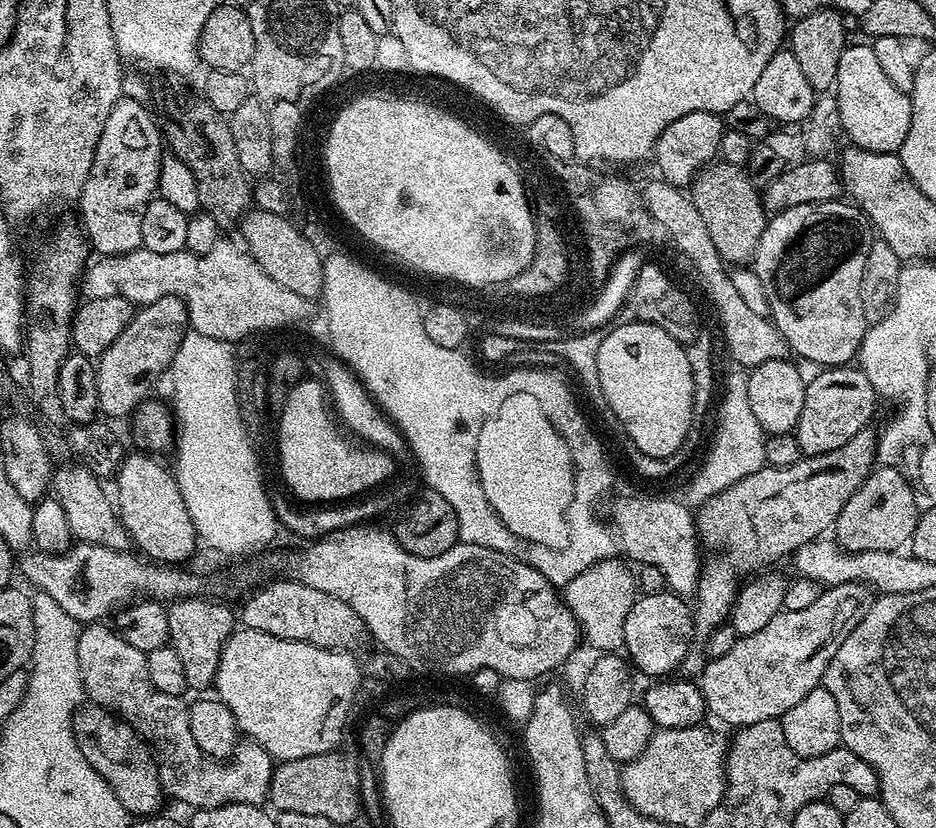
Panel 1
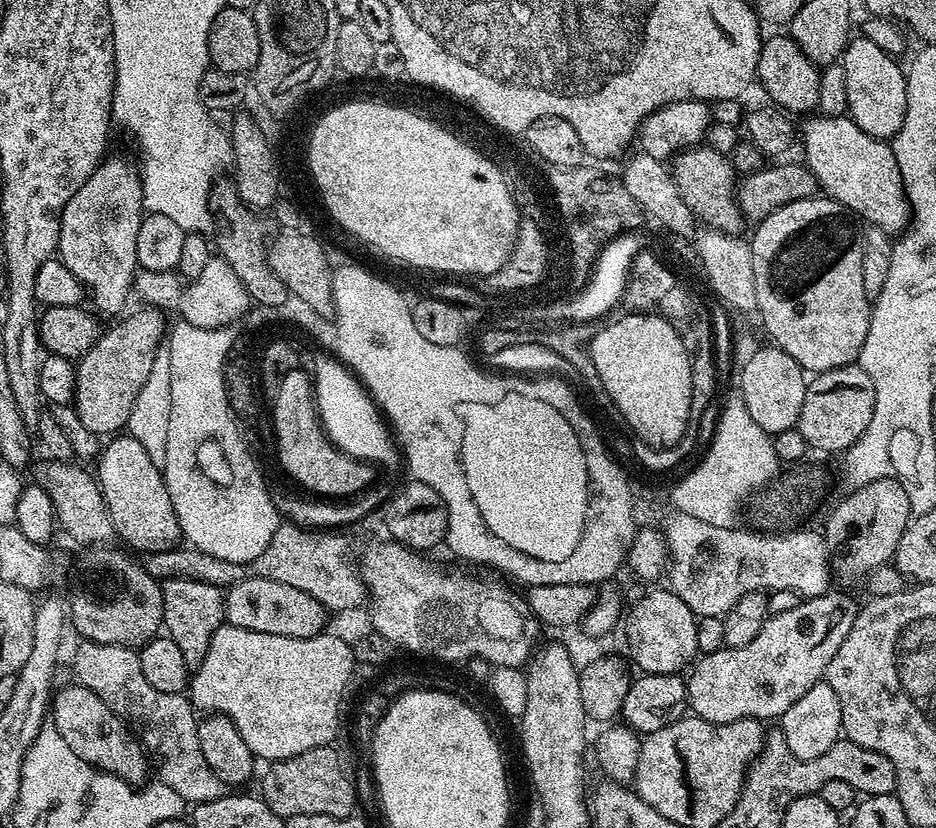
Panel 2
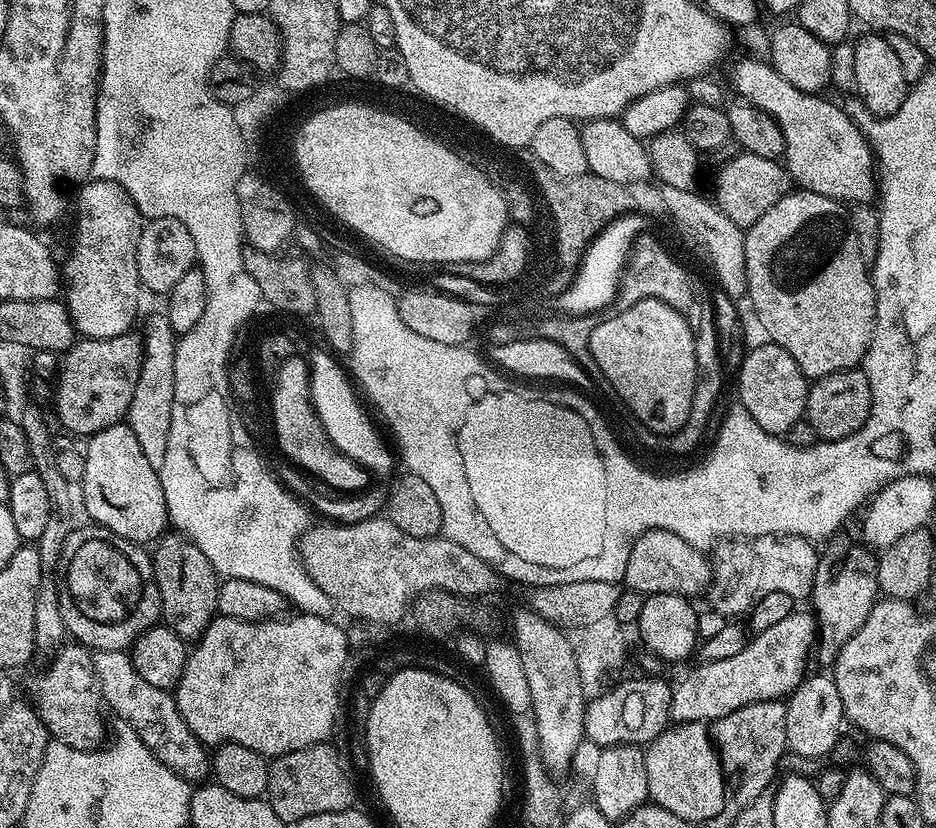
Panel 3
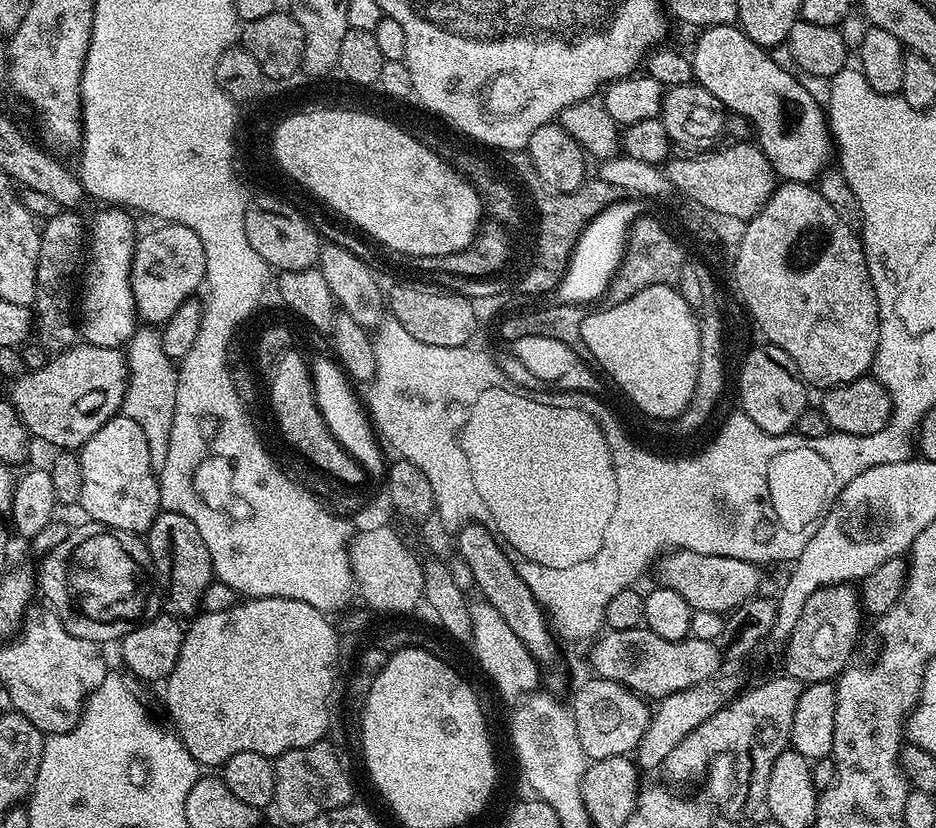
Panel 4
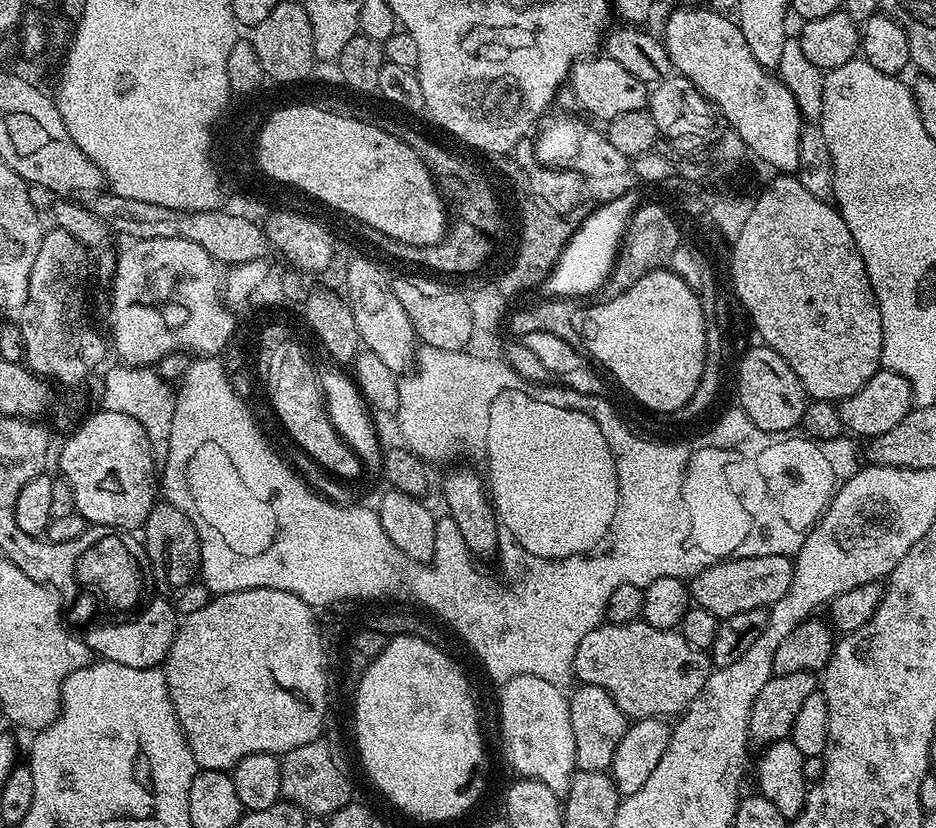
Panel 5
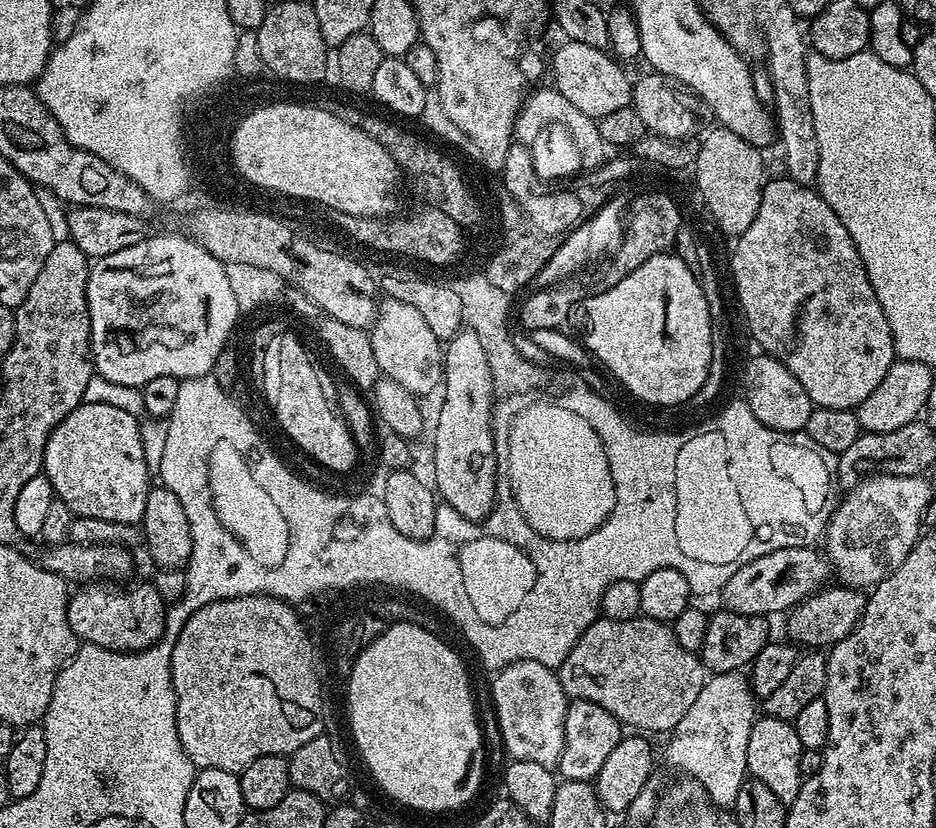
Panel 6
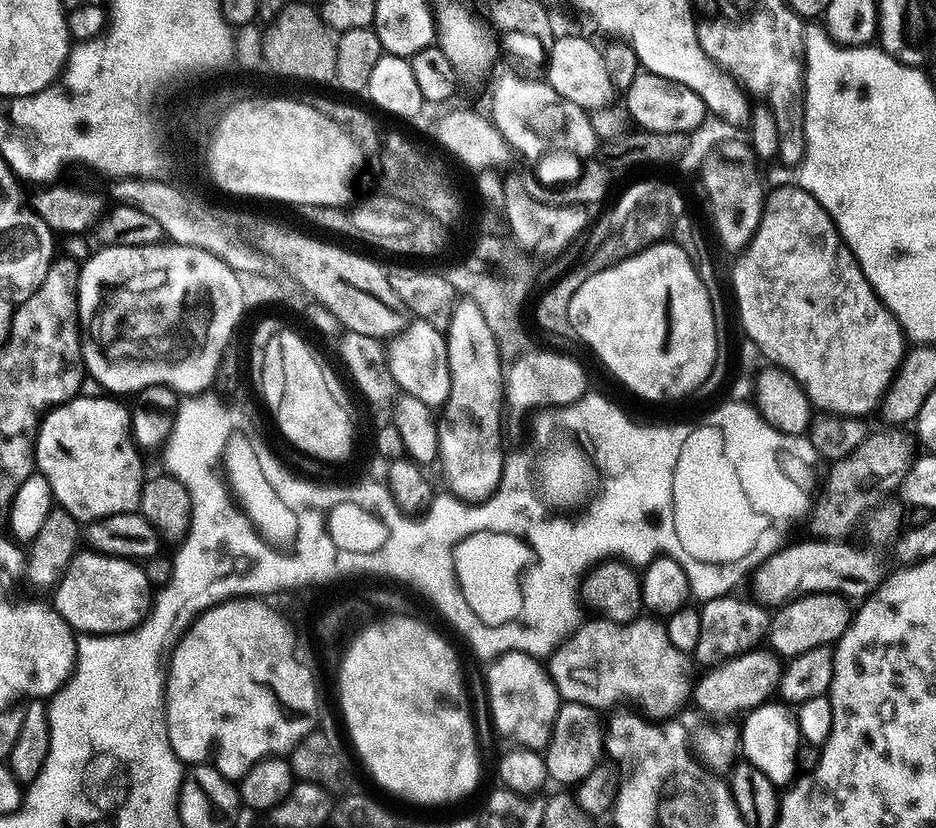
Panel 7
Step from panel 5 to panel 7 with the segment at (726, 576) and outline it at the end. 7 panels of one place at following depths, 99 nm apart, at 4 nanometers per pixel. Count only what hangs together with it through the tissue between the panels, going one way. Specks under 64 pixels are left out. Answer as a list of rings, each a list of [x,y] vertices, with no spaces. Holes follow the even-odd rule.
[[[807,538],[797,544],[787,543],[785,546],[761,561],[751,573],[751,595],[765,606],[783,606],[789,600],[796,600],[799,596],[833,592],[845,598],[852,596],[867,597],[885,579],[886,571],[880,565],[880,560],[867,547],[855,548],[849,542],[839,539]]]

